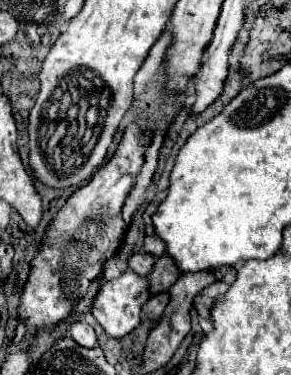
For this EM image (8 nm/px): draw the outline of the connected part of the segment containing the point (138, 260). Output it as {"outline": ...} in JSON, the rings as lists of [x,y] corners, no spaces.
{"outline":[[[142,251],[142,253],[132,255],[132,257],[128,259],[128,265],[130,265],[130,269],[134,269],[138,275],[146,277],[146,275],[152,271],[154,261],[156,261],[156,257],[154,257],[154,255],[150,255],[150,253]]]}

